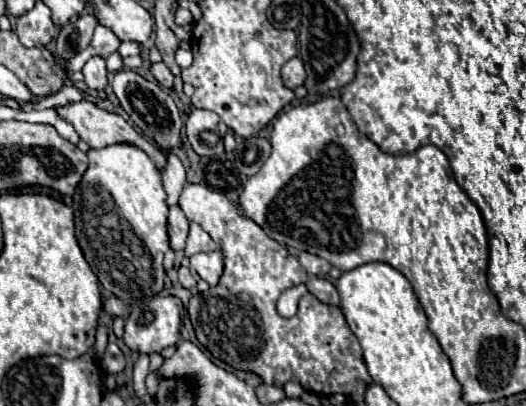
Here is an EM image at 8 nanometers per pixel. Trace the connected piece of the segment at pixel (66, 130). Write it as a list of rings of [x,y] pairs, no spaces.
[[[52,118],[52,122],[50,122],[50,124],[52,124],[52,126],[56,126],[56,128],[60,130],[60,134],[62,134],[64,138],[68,138],[72,144],[78,144],[78,140],[80,140],[80,138],[78,138],[78,134],[72,130],[72,126],[70,126],[70,124],[66,124],[64,120],[62,120],[62,122],[60,122],[60,120],[56,122],[54,118]]]

